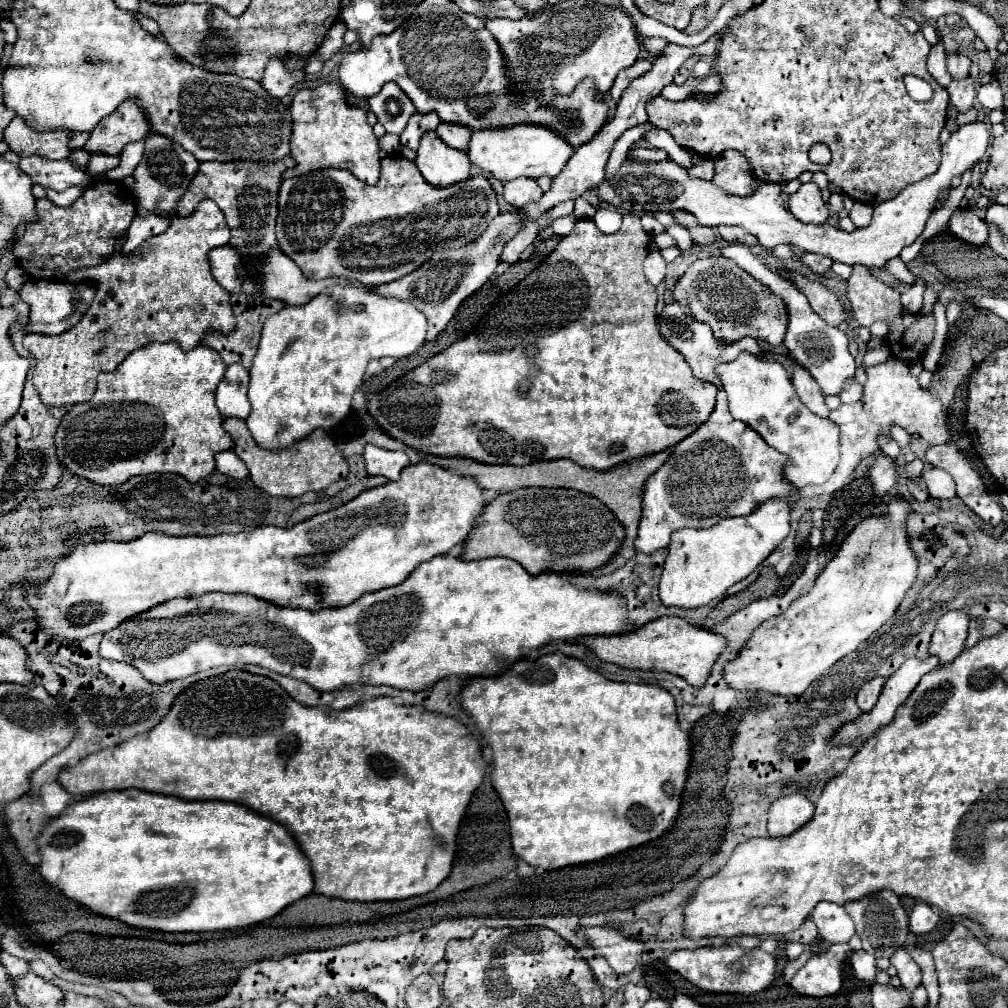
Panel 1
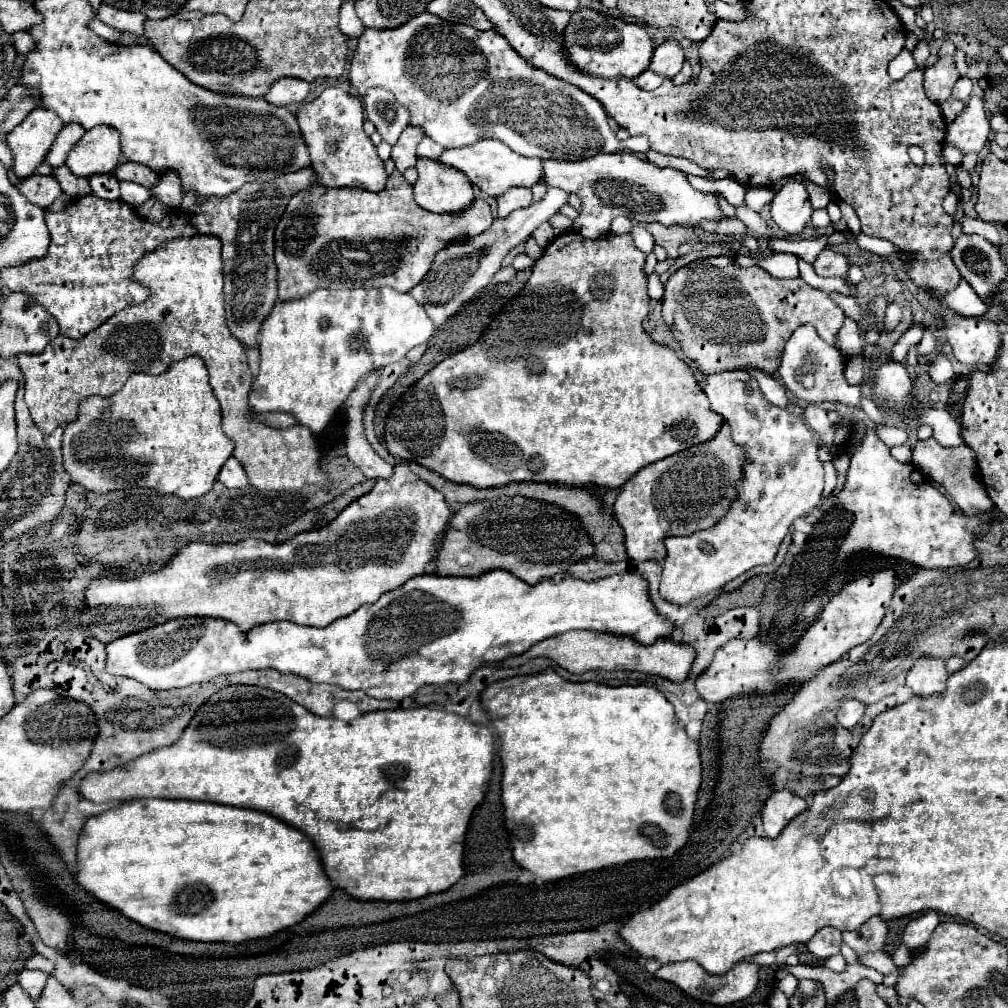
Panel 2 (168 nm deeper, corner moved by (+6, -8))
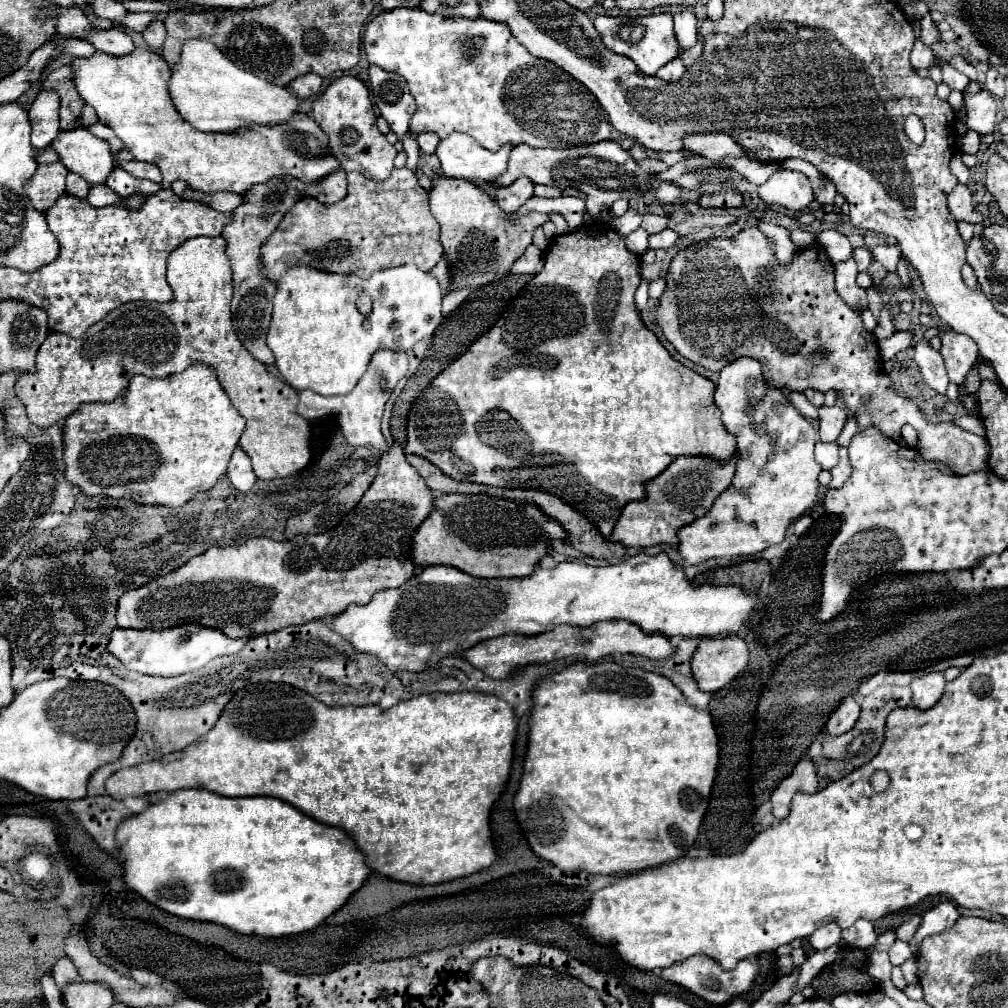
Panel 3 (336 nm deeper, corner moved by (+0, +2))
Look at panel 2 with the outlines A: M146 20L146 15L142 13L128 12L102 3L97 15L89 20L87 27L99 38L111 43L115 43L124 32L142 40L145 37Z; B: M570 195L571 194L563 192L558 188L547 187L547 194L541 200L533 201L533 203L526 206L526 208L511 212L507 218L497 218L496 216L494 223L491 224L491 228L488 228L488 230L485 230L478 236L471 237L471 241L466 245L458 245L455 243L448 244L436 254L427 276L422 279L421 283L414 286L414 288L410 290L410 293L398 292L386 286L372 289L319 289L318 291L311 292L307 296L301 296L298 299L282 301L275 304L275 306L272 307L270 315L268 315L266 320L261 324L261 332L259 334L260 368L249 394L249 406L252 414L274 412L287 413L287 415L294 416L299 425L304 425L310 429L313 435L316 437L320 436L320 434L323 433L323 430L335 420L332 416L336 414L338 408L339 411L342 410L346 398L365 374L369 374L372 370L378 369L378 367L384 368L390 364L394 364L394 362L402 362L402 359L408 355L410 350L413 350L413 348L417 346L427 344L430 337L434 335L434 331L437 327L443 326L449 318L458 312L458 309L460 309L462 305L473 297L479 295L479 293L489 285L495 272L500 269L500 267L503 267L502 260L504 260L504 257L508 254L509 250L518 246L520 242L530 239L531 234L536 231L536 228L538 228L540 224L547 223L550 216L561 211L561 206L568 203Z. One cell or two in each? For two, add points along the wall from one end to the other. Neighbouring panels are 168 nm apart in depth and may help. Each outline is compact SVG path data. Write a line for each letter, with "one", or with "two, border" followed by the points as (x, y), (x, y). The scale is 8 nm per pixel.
A: two, border (96, 17), (109, 25), (121, 32)
B: two, border (409, 294), (423, 305), (436, 327)

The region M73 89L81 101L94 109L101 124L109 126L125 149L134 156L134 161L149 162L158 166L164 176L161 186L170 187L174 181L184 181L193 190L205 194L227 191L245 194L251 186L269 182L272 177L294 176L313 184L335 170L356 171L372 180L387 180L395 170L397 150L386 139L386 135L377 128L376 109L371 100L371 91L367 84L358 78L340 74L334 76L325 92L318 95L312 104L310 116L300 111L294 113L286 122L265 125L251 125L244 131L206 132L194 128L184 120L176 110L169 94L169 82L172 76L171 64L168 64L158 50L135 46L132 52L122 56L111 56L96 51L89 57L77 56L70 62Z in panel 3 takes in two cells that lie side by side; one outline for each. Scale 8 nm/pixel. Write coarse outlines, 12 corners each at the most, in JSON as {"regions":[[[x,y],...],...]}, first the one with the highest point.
{"regions":[[[158,50],[70,62],[73,89],[161,186],[245,194],[341,170],[308,114],[206,132]],[[334,76],[310,114],[345,173],[382,181],[397,150],[368,85]]]}

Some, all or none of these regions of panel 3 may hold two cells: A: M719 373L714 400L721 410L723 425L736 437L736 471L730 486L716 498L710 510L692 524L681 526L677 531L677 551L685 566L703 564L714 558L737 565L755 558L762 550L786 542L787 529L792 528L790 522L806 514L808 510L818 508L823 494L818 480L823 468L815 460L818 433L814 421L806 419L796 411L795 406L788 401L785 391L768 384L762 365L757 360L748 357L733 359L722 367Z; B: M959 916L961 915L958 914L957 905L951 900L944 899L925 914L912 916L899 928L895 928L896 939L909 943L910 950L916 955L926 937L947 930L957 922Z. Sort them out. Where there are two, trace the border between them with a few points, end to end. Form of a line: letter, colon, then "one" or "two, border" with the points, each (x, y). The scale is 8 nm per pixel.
A: one
B: two, border (921, 915), (918, 925), (908, 940), (909, 942)

